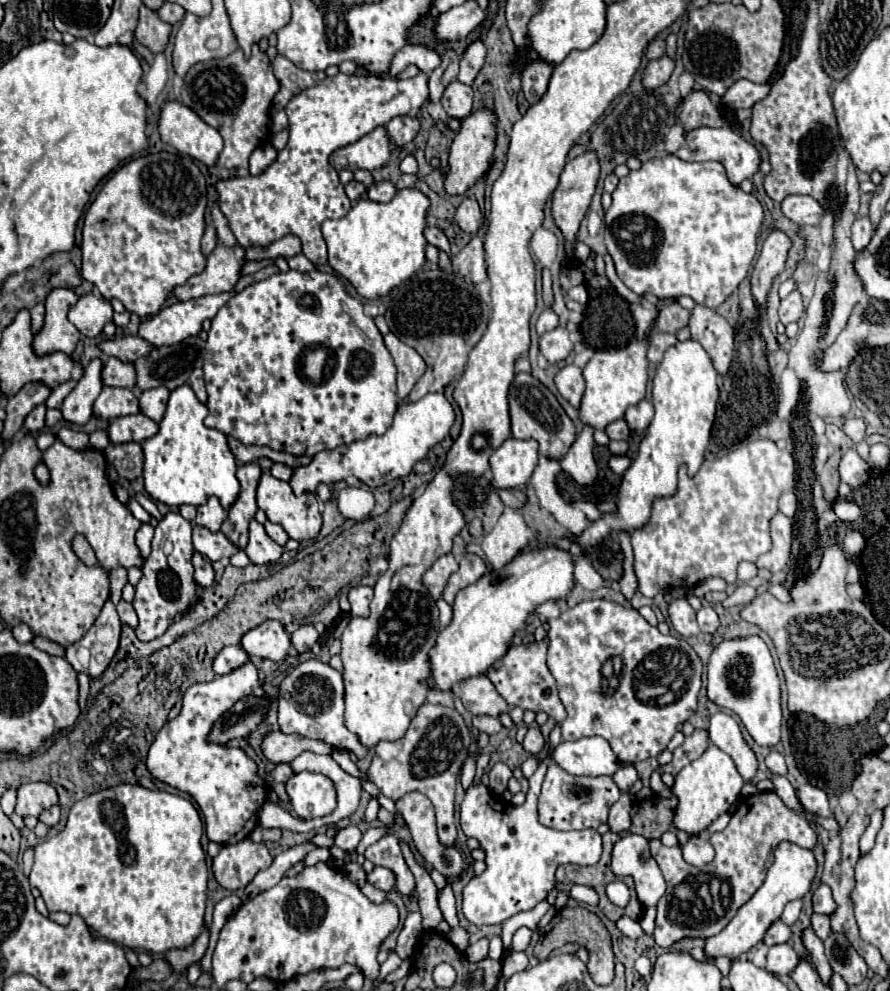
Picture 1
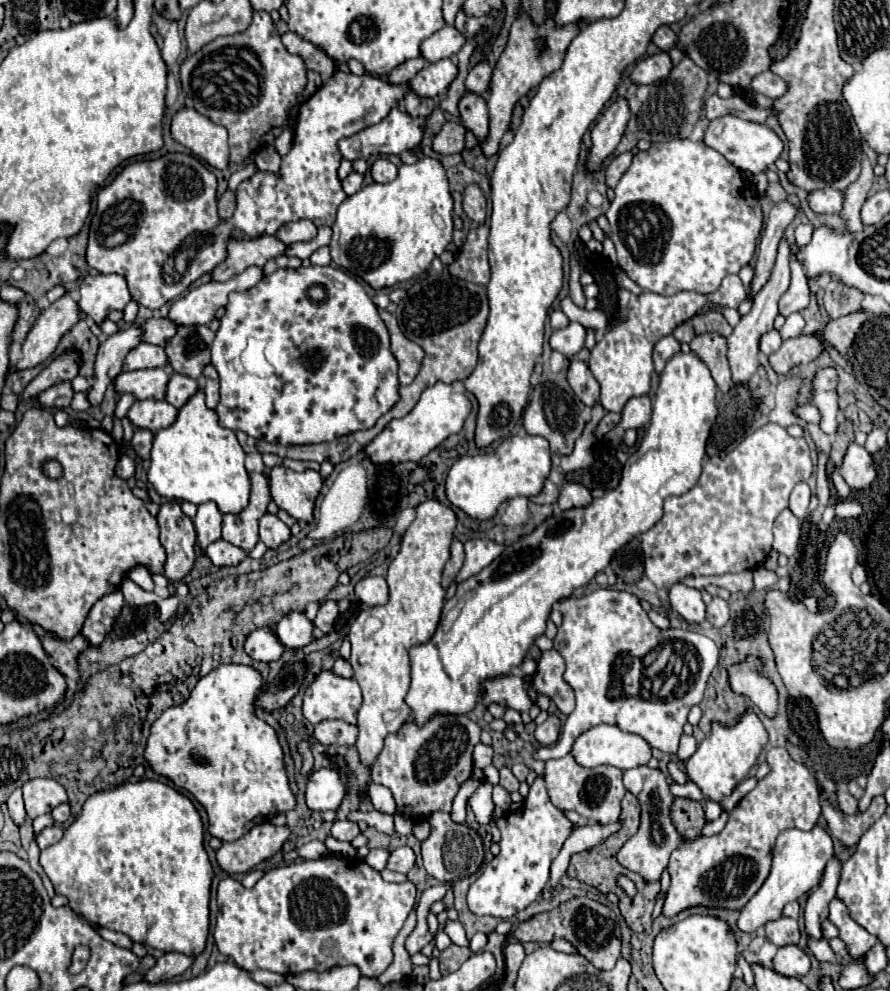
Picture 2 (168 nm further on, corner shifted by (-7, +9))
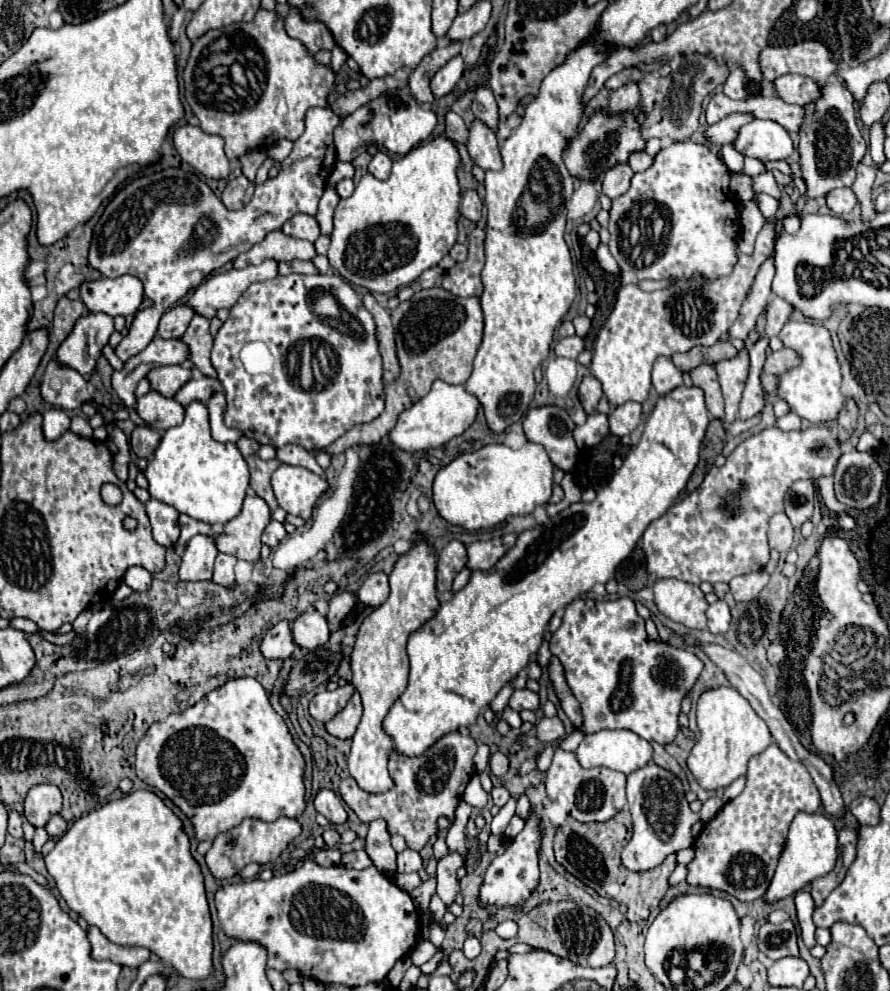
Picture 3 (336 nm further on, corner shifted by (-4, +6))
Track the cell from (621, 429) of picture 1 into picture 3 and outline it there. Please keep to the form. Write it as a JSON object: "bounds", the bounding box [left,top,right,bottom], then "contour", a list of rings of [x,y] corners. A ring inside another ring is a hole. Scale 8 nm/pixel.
{"bounds":[573,413,609,449],"contour":[[[593,413],[587,417],[587,421],[577,427],[573,431],[573,437],[575,437],[575,443],[579,449],[585,449],[585,447],[593,447],[597,443],[601,443],[605,439],[605,435],[609,433],[609,423],[607,423],[607,415],[603,413]]]}

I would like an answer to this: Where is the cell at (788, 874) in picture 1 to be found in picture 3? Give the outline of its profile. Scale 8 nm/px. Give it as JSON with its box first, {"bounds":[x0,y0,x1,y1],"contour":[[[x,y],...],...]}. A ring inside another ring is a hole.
{"bounds":[763,813,837,905],"contour":[[[799,813],[789,827],[775,875],[769,883],[769,889],[763,895],[763,901],[773,905],[789,895],[795,895],[813,879],[825,877],[835,867],[835,861],[837,861],[837,831],[835,831],[833,819],[827,815]]]}

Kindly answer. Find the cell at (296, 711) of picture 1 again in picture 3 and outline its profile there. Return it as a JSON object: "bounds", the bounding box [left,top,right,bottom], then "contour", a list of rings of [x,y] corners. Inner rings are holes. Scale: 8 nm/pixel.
{"bounds":[309,683,355,723],"contour":[[[351,683],[337,687],[335,691],[321,691],[317,693],[311,703],[309,703],[309,713],[315,721],[327,723],[329,719],[333,719],[347,703],[349,697],[355,693],[355,687]]]}

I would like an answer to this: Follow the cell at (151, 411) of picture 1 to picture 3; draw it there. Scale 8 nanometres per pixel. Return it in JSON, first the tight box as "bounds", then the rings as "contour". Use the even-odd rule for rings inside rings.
{"bounds":[175,375,221,407],"contour":[[[205,375],[191,377],[175,395],[175,401],[187,407],[191,401],[205,403],[215,391],[221,391],[221,383],[217,379],[209,379]]]}

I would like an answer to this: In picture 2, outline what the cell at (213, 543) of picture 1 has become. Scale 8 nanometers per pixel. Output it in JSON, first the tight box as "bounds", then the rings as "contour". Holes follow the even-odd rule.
{"bounds":[206,540,248,566],"contour":[[[216,540],[212,542],[212,546],[208,546],[206,550],[208,558],[212,560],[214,566],[238,566],[248,554],[224,540]]]}

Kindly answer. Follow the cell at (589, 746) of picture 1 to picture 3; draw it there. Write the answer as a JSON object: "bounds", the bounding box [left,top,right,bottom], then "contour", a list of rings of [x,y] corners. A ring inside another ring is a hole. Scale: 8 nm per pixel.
{"bounds":[577,729,651,775],"contour":[[[603,729],[585,735],[577,747],[577,759],[583,767],[609,767],[625,775],[645,767],[651,755],[651,743],[625,729]]]}

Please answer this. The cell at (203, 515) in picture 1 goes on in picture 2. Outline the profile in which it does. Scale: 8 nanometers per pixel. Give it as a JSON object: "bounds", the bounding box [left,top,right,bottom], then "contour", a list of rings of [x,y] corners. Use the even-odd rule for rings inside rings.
{"bounds":[192,502,222,550],"contour":[[[204,502],[198,506],[196,516],[192,518],[194,528],[196,528],[196,544],[206,550],[212,542],[220,540],[220,524],[222,524],[222,514],[216,508],[214,502]]]}

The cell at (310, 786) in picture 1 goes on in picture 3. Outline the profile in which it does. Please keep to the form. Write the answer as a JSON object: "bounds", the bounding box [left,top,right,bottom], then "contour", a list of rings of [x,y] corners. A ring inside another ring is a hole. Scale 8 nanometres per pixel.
{"bounds":[315,789,347,825],"contour":[[[321,789],[315,795],[315,809],[317,809],[317,813],[327,817],[335,825],[339,825],[347,819],[347,813],[343,809],[343,801],[331,789]]]}

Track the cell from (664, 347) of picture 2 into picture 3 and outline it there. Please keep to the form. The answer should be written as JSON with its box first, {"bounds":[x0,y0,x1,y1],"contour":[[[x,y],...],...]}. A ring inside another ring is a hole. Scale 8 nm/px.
{"bounds":[653,357,683,395],"contour":[[[657,357],[653,365],[653,387],[659,395],[669,393],[671,389],[679,387],[683,383],[681,371],[673,365],[671,357]]]}

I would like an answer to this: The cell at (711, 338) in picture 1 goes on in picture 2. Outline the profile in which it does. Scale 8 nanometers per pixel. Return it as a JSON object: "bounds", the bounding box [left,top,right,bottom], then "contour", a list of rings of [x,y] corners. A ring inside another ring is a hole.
{"bounds":[690,334,732,394],"contour":[[[698,334],[690,342],[692,352],[708,366],[720,394],[726,394],[732,388],[732,376],[728,374],[728,358],[726,358],[726,338],[716,334]]]}

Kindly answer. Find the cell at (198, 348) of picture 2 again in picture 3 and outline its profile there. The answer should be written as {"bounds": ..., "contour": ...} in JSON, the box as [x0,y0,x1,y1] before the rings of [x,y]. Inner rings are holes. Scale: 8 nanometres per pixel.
{"bounds":[181,315,217,377],"contour":[[[195,315],[181,341],[189,345],[189,361],[195,365],[195,369],[199,369],[207,377],[215,377],[217,373],[209,361],[209,353],[213,347],[213,337],[209,333],[209,319]]]}

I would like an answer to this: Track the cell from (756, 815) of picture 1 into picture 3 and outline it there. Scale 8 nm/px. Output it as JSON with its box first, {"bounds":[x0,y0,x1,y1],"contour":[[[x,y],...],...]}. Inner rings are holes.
{"bounds":[685,745,821,901],"contour":[[[769,745],[763,753],[749,761],[747,785],[739,797],[705,823],[701,835],[693,843],[695,857],[687,865],[685,883],[691,887],[707,887],[725,891],[739,901],[759,899],[775,873],[777,859],[787,835],[787,829],[797,813],[815,813],[821,805],[819,791],[809,777],[809,771],[799,761],[793,761]]]}

